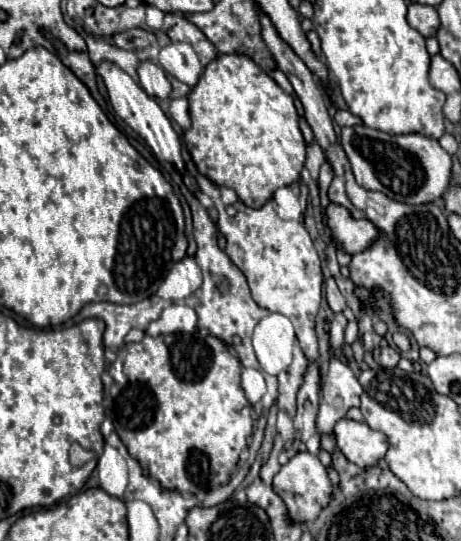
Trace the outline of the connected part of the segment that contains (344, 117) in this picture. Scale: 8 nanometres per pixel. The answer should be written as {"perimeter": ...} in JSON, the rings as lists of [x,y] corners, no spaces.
{"perimeter":[[[337,109],[337,115],[335,115],[335,121],[337,121],[341,127],[345,127],[345,125],[349,125],[349,127],[361,125],[361,119],[359,119],[359,117],[355,117],[355,115],[349,113],[349,111],[339,111],[339,109]]]}

